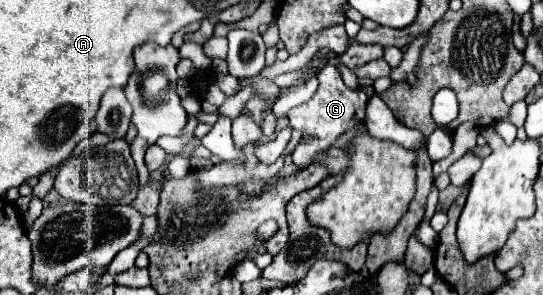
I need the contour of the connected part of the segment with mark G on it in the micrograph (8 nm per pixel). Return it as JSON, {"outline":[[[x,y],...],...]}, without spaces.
{"outline":[[[326,64],[320,74],[318,74],[318,90],[316,94],[302,106],[296,106],[288,112],[288,120],[290,124],[302,132],[302,138],[298,142],[298,146],[292,152],[293,163],[302,170],[306,166],[310,166],[318,156],[322,156],[346,130],[358,126],[364,122],[366,116],[366,94],[362,90],[350,90],[338,68],[332,68],[332,64]]]}

